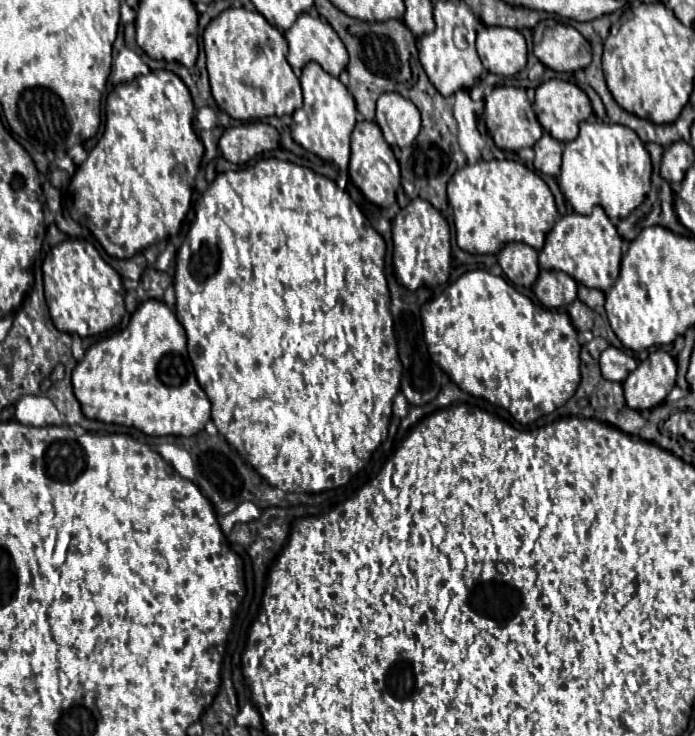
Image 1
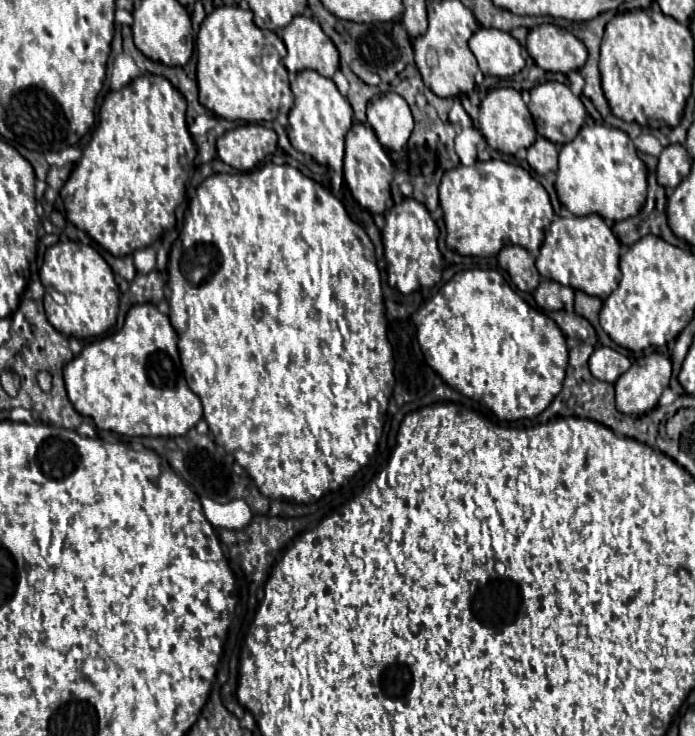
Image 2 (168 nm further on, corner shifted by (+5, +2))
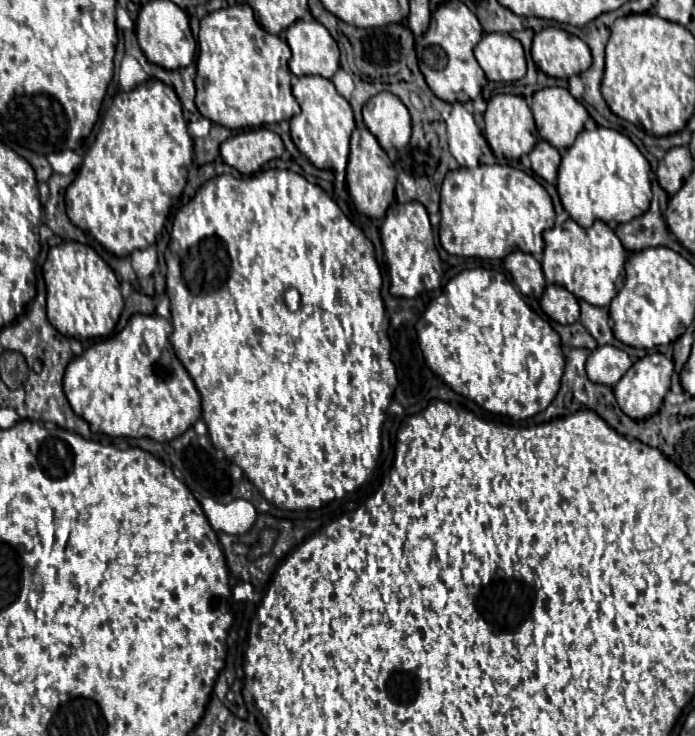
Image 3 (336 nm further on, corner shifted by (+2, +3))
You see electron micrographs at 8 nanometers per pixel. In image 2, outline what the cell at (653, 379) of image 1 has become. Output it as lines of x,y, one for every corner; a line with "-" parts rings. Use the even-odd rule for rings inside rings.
652,352
640,360
636,360
630,366
630,370
624,372
614,384
616,386
616,408
624,414
630,414
630,416
640,416
648,410
652,410
658,404
662,390
668,386
670,374
672,374
670,360
658,352

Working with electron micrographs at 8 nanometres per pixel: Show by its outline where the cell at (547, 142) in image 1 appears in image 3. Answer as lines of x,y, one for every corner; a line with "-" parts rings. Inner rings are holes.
539,141
535,145
535,149
529,153
529,159
531,159
531,167
533,167
535,175
539,175
541,179
545,179
549,183
555,183
561,155
553,145
549,145
547,141

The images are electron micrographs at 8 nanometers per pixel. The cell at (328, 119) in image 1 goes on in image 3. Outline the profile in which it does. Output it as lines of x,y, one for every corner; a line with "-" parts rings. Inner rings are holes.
319,75
293,79
293,95
301,111
291,119
291,139
297,149
317,167
333,173
345,173
349,155
349,137
355,129
353,109
337,91
335,85

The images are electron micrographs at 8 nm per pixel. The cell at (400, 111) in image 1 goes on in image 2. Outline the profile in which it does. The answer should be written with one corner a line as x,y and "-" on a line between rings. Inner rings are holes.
386,92
368,102
368,124
388,150
402,150
414,128
408,104
394,92

